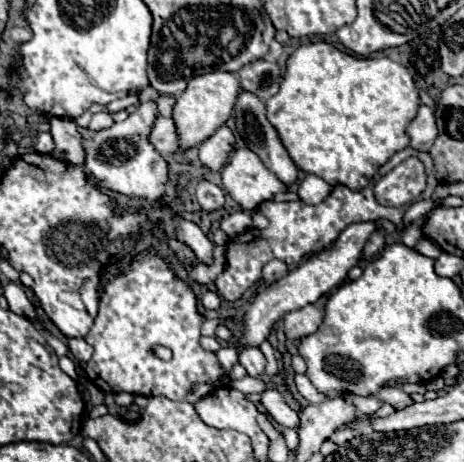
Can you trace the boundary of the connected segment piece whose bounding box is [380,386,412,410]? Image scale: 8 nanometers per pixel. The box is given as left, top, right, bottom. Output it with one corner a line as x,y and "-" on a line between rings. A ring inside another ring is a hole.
384,386
380,392
386,392
386,402
390,402
396,410
398,406
406,406
406,402
412,402
406,392
402,392
398,386

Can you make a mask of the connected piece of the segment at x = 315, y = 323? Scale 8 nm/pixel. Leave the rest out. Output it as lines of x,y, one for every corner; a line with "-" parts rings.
308,304
300,310
288,312
284,316
284,334
290,340
306,338
318,330
318,326
322,324
322,318
324,318
324,312
312,304

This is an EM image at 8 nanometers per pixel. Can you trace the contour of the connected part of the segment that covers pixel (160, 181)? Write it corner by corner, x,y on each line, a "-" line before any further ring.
154,100
142,102
136,112
132,112
124,122
118,122
110,128
92,132
88,128
78,128
84,136
86,160
84,170
90,178
90,184
100,184
108,190
138,196
152,202
162,202
164,184
168,180
168,164
160,152
150,142
150,130
158,116
158,106

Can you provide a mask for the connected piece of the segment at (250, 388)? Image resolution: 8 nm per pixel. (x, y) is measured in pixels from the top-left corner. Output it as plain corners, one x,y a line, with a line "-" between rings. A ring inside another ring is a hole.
246,376
242,380
232,380
230,384
234,390
242,392
242,394
252,394
252,392
264,392
266,390
266,384
260,380
260,378
252,378
252,376

